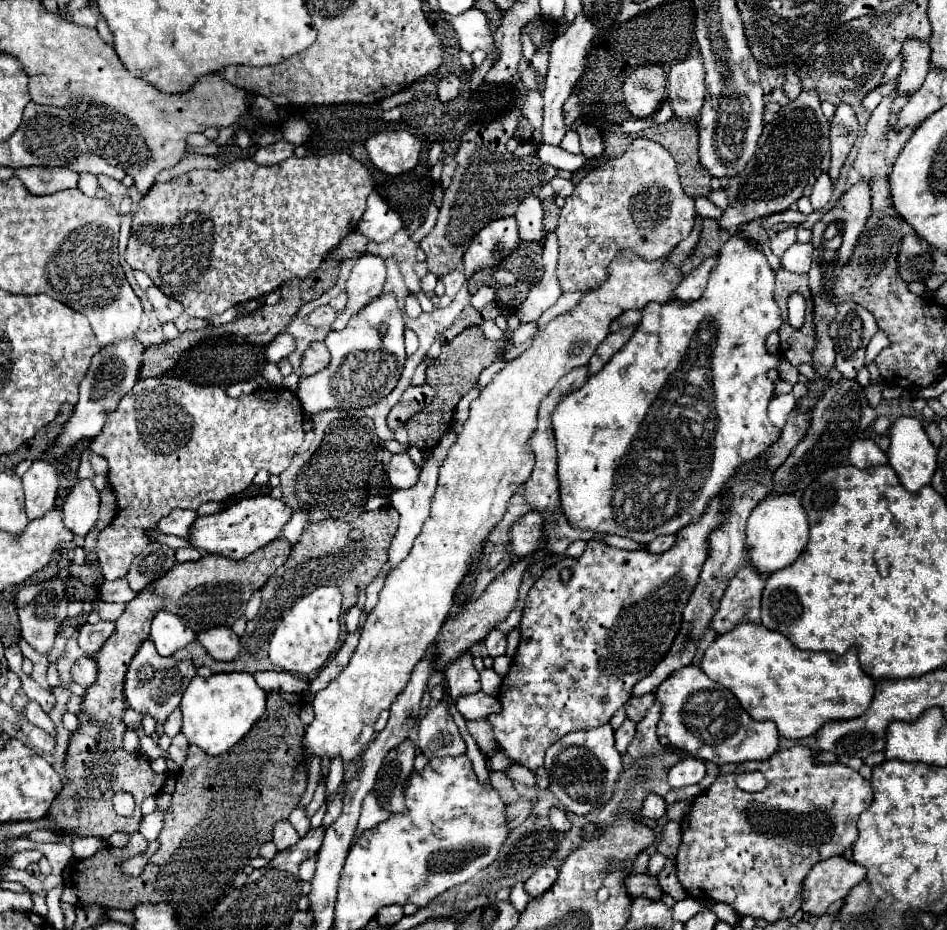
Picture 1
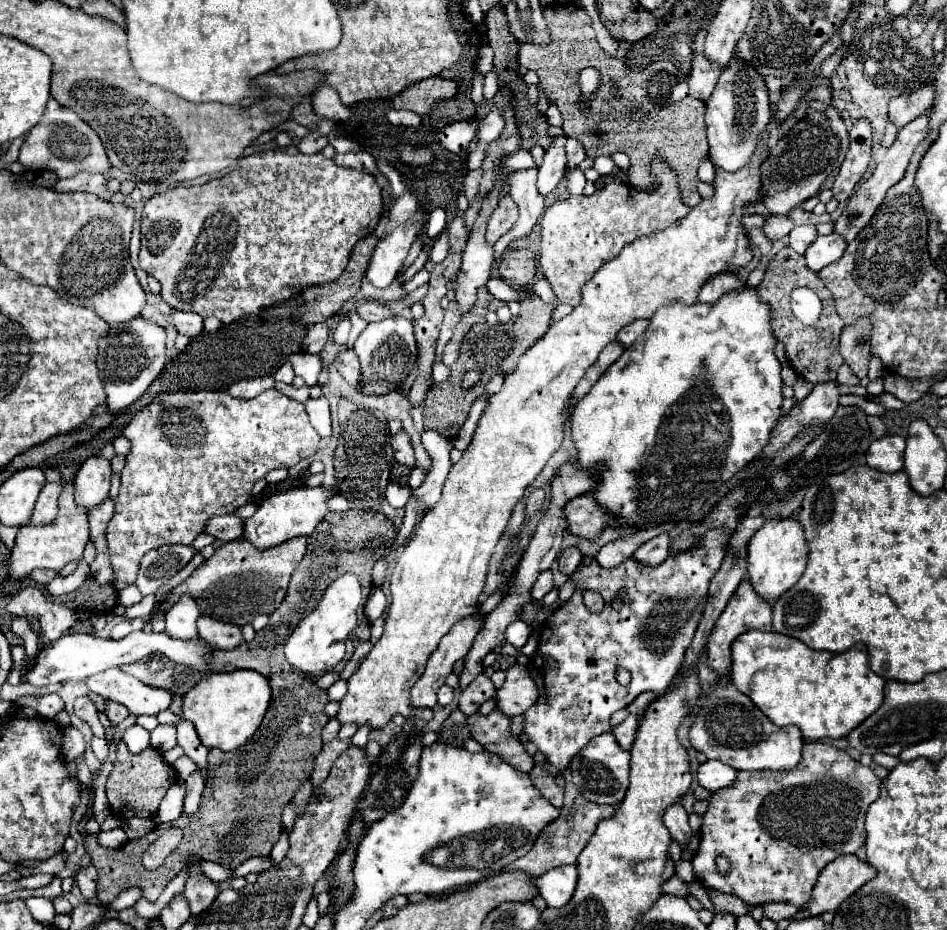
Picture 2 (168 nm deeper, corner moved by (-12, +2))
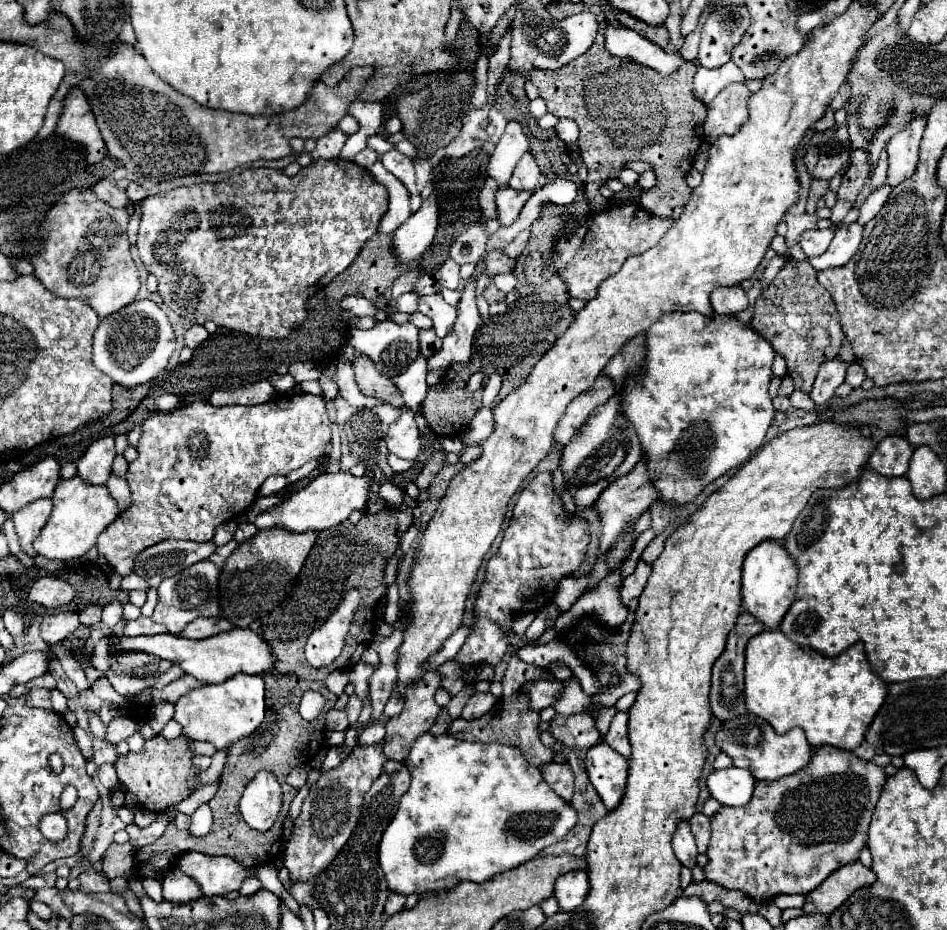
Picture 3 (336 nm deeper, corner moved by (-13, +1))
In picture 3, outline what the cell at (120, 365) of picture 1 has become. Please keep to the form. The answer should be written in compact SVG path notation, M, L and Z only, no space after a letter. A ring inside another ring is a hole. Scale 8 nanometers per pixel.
M136 300L124 310L110 314L94 332L94 364L122 388L152 382L168 364L174 352L174 332L164 310L152 300Z

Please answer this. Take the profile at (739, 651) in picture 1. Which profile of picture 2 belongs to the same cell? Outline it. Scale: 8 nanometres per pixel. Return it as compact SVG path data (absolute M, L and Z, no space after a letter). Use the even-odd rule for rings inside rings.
M749 631L733 643L731 679L777 727L797 725L805 739L843 739L883 703L885 679L869 669L863 643L845 653L815 651L775 631Z

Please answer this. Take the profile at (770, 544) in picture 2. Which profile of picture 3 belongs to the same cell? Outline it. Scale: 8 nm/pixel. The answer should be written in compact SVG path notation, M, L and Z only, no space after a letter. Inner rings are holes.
M764 540L758 546L754 546L746 558L744 558L744 570L742 570L742 606L746 612L754 614L760 622L764 622L766 628L776 628L782 620L782 616L786 614L786 610L790 608L794 594L796 594L796 586L798 586L798 568L794 566L794 558L790 558L784 542L778 540Z

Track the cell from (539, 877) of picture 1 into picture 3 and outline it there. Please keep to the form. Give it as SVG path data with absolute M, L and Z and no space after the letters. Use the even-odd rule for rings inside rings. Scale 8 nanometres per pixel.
M572 870L558 878L554 886L554 898L558 900L560 910L576 910L582 906L588 894L588 876L586 870Z

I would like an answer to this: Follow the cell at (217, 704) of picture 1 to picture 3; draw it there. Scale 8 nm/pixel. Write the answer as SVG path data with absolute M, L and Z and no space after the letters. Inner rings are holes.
M236 674L222 684L206 684L190 690L176 702L174 720L190 740L212 742L216 750L226 750L234 742L250 736L264 720L264 678L260 674Z

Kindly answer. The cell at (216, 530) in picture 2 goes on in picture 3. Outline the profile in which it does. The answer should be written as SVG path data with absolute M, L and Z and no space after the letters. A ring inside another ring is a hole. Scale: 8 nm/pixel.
M238 524L238 530L234 532L234 540L236 542L244 542L248 538L252 538L256 534L256 526L254 524Z

